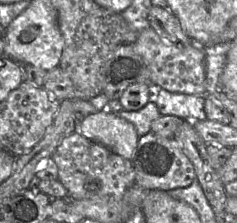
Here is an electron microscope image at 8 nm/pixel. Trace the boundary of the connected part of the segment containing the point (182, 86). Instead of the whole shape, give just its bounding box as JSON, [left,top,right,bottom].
[132,26,206,95]

